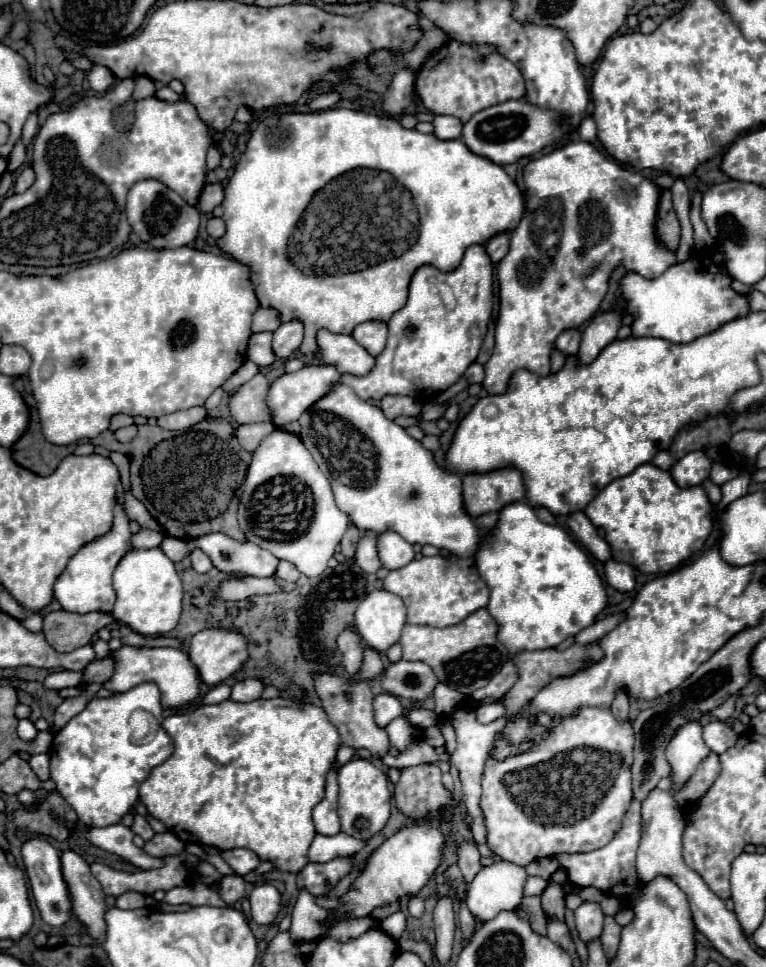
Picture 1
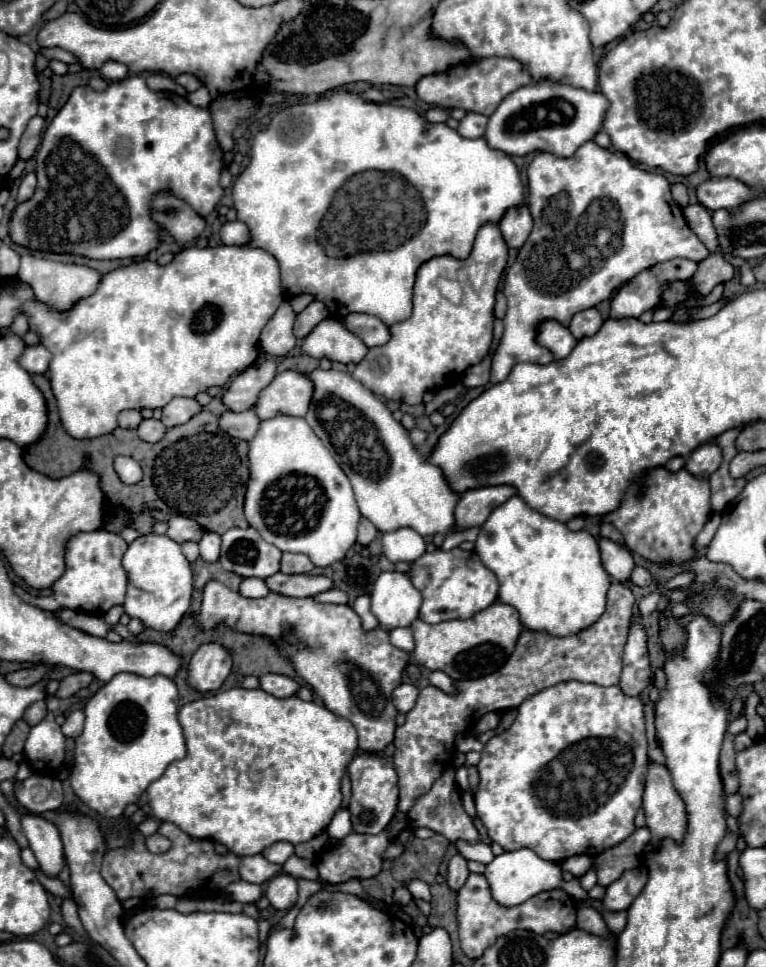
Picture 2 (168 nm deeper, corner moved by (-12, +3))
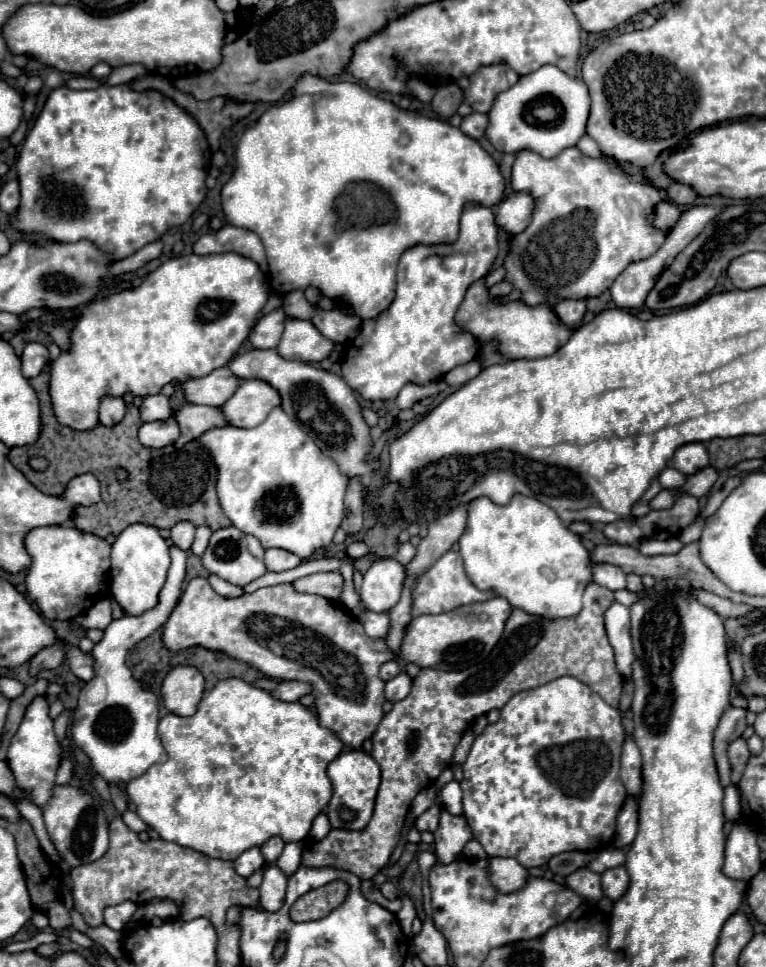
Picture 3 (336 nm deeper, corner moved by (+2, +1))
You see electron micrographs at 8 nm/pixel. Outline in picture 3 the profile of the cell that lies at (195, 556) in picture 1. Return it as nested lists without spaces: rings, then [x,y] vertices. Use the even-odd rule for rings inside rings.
[[[206,525],[196,527],[196,539],[194,539],[194,543],[192,543],[192,551],[194,551],[196,555],[202,555],[202,553],[204,553],[204,549],[208,547],[210,535],[212,535],[212,531],[210,531]]]

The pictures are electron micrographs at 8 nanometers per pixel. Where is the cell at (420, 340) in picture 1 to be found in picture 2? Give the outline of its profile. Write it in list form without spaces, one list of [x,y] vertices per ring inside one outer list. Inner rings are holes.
[[[486,223],[480,227],[476,241],[474,241],[474,249],[472,253],[464,259],[464,261],[452,261],[446,265],[444,257],[434,257],[430,261],[426,261],[418,273],[416,273],[416,285],[414,285],[414,311],[412,317],[392,325],[390,327],[390,341],[382,347],[374,347],[368,351],[368,355],[356,365],[352,377],[362,381],[372,393],[382,395],[386,399],[404,399],[404,403],[408,405],[418,405],[422,403],[422,395],[426,391],[438,391],[444,389],[448,385],[454,385],[458,381],[462,381],[464,373],[468,367],[478,365],[490,351],[492,345],[492,323],[494,323],[494,303],[496,303],[496,291],[498,291],[498,283],[500,277],[504,273],[508,261],[508,247],[502,241],[502,233],[498,229],[496,223]],[[438,277],[448,277],[448,279],[456,279],[462,285],[462,303],[460,305],[452,305],[450,301],[446,301],[438,287],[436,287],[436,279]]]

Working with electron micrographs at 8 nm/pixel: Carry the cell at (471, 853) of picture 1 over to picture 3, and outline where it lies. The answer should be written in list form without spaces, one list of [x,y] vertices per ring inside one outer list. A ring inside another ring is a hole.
[[[434,803],[428,811],[424,811],[418,819],[415,820],[414,827],[419,832],[434,832],[440,821],[440,809],[442,809],[442,805],[440,803]]]

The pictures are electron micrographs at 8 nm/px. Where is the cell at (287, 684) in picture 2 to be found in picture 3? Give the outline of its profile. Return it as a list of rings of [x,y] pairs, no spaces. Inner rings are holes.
[[[282,681],[278,685],[278,689],[272,691],[272,695],[282,701],[298,701],[300,697],[304,697],[308,693],[312,693],[312,685],[302,683],[302,681]]]

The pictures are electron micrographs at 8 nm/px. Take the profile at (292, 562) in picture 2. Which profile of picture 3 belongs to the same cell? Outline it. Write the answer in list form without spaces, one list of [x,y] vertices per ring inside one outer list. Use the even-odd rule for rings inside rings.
[[[266,549],[264,563],[266,563],[268,571],[286,571],[286,569],[298,567],[302,563],[302,559],[284,549]]]

